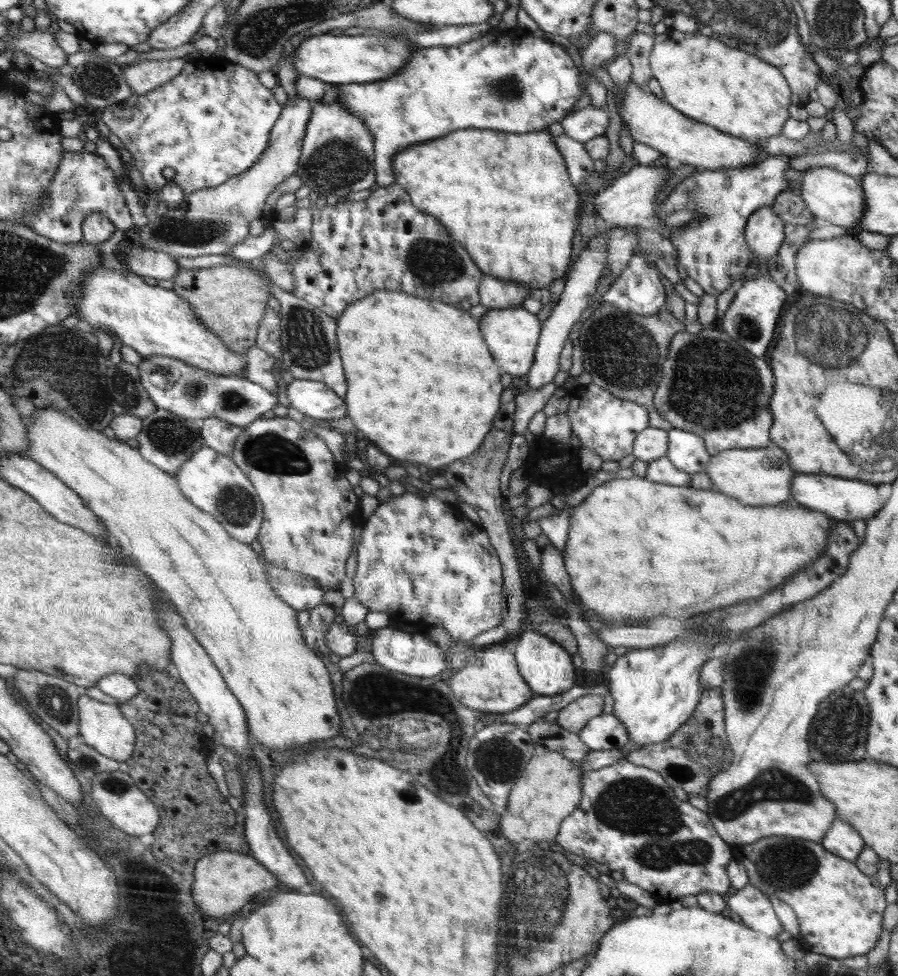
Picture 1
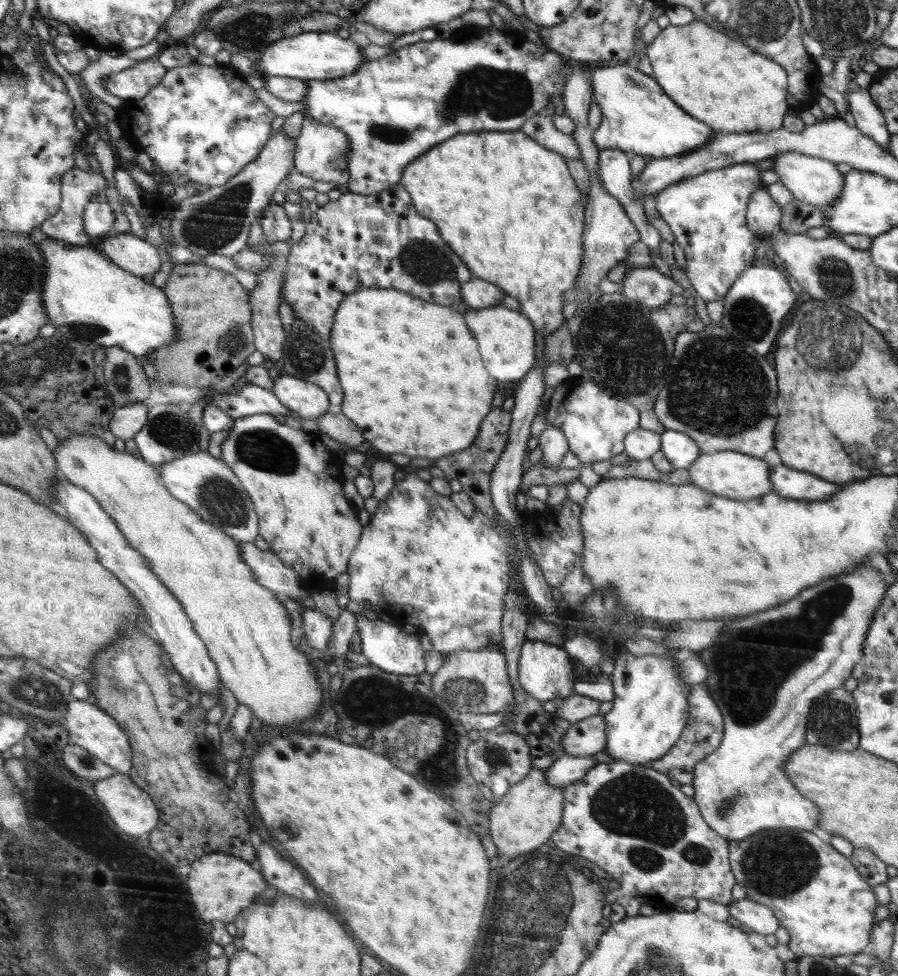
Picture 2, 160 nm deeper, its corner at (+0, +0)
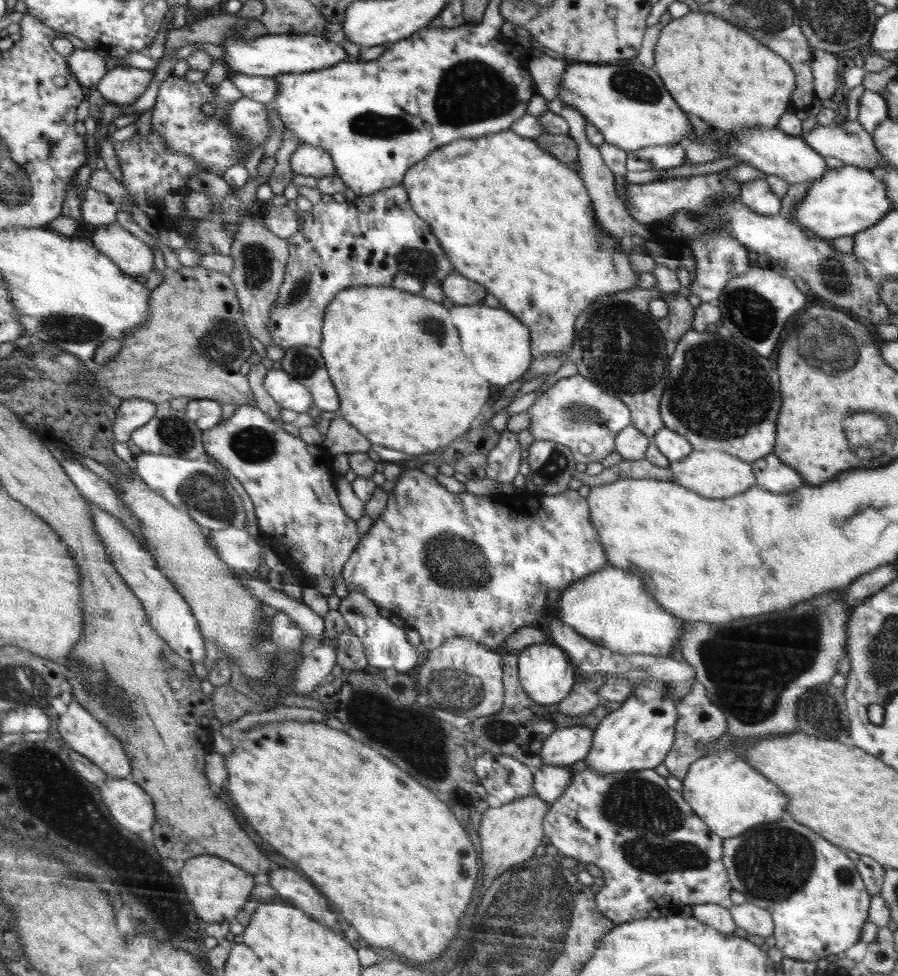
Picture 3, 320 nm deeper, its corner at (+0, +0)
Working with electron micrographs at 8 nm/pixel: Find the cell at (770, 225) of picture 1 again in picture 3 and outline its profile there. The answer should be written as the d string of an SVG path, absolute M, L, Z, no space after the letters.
M764 179L744 182L739 188L739 199L756 214L778 215L781 199L775 195Z

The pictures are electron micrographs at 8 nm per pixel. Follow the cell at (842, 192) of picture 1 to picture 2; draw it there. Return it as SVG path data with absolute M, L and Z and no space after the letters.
M796 151L772 155L771 159L774 161L773 170L778 174L778 180L793 194L794 198L803 203L820 210L828 209L842 196L844 174L836 168L835 162Z

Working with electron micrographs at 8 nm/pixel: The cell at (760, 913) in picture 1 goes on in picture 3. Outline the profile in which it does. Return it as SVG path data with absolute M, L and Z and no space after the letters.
M746 901L739 905L733 904L729 911L738 928L764 938L773 934L773 918L767 910Z

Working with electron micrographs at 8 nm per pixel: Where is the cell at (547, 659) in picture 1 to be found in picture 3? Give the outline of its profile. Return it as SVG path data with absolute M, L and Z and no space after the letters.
M548 642L530 645L520 652L517 660L517 673L523 691L530 700L543 706L563 701L571 694L574 686L574 668L568 662L569 655L558 648L558 645L549 645Z

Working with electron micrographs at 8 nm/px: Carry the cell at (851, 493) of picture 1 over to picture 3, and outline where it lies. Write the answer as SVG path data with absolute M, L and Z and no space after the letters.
M774 454L759 458L753 468L757 486L772 493L791 493L807 484L798 471L782 464Z

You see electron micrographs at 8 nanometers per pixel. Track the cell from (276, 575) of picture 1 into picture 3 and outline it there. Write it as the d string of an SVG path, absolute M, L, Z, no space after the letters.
M245 529L207 530L207 534L209 534L215 550L218 550L219 557L233 570L237 573L246 572L250 575L256 573L260 577L263 577L258 571L258 566L262 558L262 550L259 548L258 542L256 542Z

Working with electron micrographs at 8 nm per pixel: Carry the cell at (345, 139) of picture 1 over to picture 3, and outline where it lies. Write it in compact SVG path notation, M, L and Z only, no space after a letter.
M311 144L299 145L291 154L290 168L296 175L314 176L318 179L336 174L336 166L330 151Z

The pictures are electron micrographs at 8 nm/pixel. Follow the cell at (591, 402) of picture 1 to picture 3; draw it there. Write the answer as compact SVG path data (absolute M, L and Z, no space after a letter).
M580 373L558 380L551 388L537 397L526 414L531 420L527 430L535 440L551 440L567 446L575 462L581 468L590 463L600 462L608 454L614 452L614 437L620 430L631 425L631 409L623 402L623 399L608 394L599 383L588 380Z

